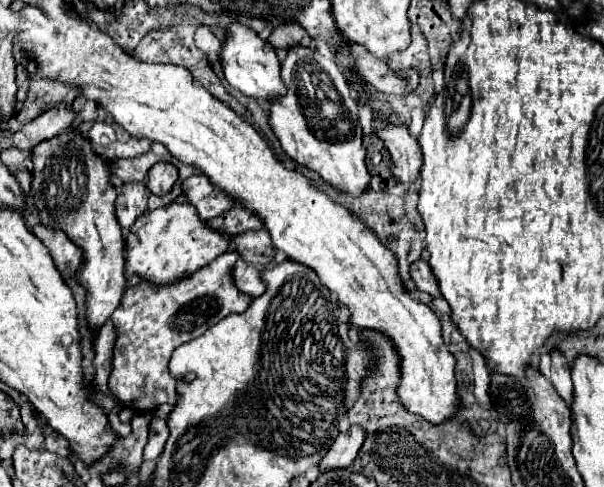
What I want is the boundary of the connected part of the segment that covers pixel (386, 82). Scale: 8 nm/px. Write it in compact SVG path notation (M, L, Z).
M353 45L353 57L355 57L355 71L361 77L361 81L367 87L375 87L377 91L385 95L407 95L417 89L419 85L419 73L417 69L405 69L405 71L393 71L385 61L369 55L365 47Z

